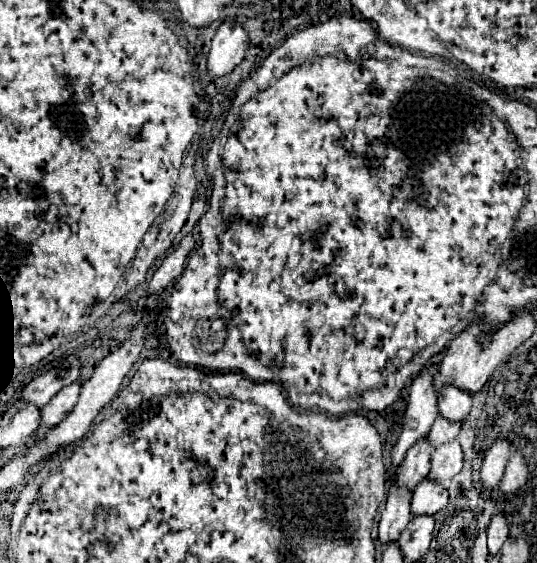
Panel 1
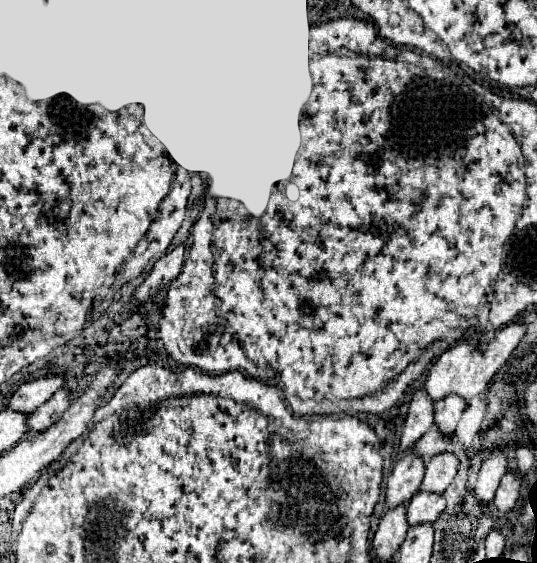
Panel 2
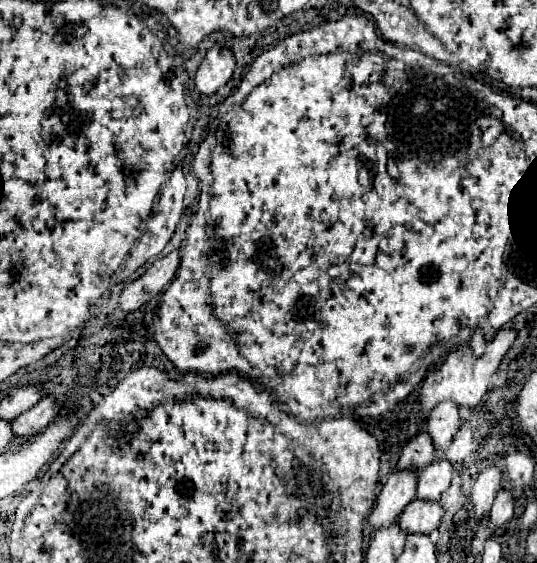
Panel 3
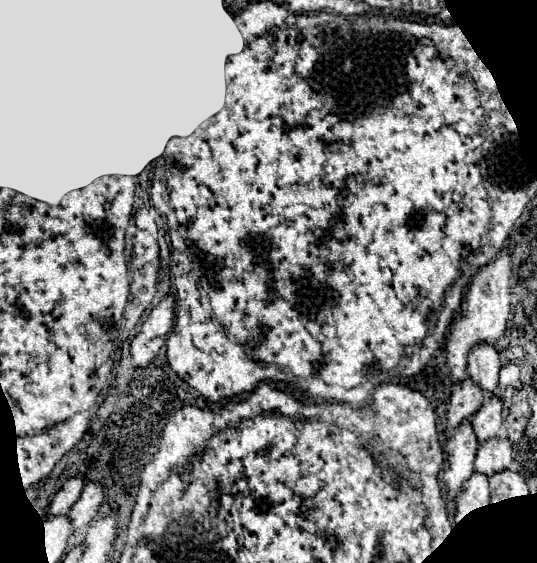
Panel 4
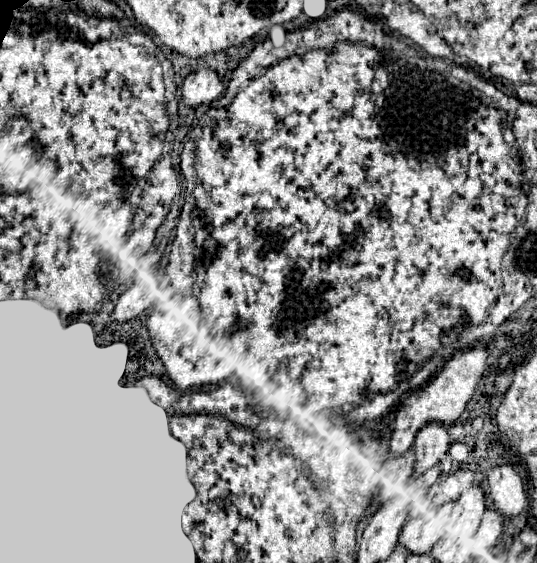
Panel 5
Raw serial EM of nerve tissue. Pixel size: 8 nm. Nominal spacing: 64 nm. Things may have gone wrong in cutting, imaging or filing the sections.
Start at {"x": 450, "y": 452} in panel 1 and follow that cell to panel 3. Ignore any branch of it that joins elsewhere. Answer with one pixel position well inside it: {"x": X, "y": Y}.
{"x": 436, "y": 478}

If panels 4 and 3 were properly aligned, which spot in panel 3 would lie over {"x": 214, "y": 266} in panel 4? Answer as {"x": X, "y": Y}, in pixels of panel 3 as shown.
{"x": 223, "y": 248}

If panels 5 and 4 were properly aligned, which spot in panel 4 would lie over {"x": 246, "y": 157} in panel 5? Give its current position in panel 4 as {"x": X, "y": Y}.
{"x": 209, "y": 175}

